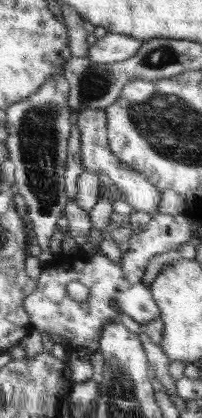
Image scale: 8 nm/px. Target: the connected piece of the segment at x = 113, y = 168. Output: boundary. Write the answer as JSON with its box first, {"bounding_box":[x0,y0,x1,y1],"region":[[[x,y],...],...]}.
{"bounding_box":[77,107,161,215],"region":[[[87,107],[81,110],[78,116],[77,125],[80,131],[81,161],[83,173],[104,174],[121,192],[121,200],[126,201],[136,212],[142,211],[152,215],[154,210],[160,206],[161,192],[151,185],[149,180],[140,175],[138,171],[129,168],[120,159],[116,158],[110,146],[108,146],[108,129],[106,108]]]}

